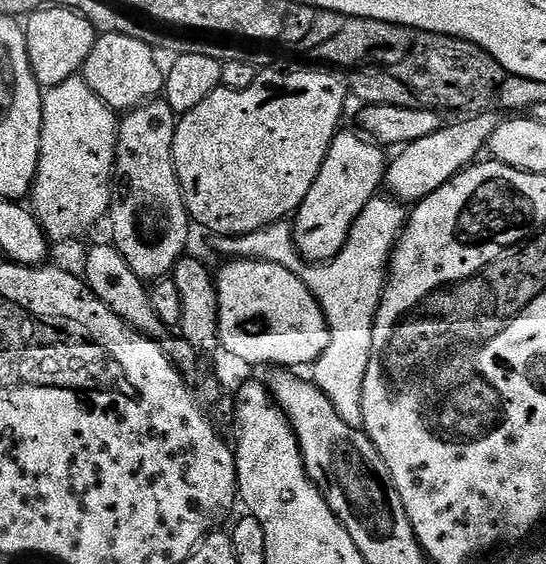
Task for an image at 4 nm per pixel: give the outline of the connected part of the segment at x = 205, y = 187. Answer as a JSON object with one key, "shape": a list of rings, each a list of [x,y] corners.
{"shape":[[[263,68],[258,71],[256,79],[253,80],[253,84],[250,84],[249,88],[245,88],[244,91],[233,91],[229,89],[220,88],[218,90],[213,91],[208,98],[205,100],[201,100],[201,104],[197,104],[197,108],[193,108],[185,115],[182,115],[176,121],[175,124],[175,135],[173,136],[173,160],[175,161],[175,171],[177,172],[177,176],[179,177],[179,183],[181,184],[181,188],[183,189],[183,199],[185,200],[185,204],[187,205],[187,213],[194,225],[196,227],[204,226],[207,230],[212,230],[212,235],[222,236],[228,234],[229,236],[233,236],[234,238],[241,237],[242,234],[252,234],[253,232],[257,232],[261,228],[265,228],[266,226],[272,226],[275,222],[281,222],[287,219],[290,219],[292,215],[298,211],[299,205],[305,200],[305,196],[309,196],[309,188],[313,188],[313,180],[317,180],[317,172],[321,172],[321,164],[325,164],[325,156],[329,152],[329,148],[335,142],[335,136],[339,133],[341,129],[341,123],[339,121],[343,118],[343,109],[347,106],[347,98],[349,99],[349,86],[346,81],[343,82],[338,78],[335,74],[330,74],[330,69],[327,68],[319,68],[323,70],[291,70],[286,74],[283,70],[267,70],[268,68]]]}

